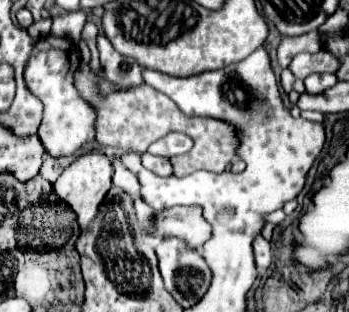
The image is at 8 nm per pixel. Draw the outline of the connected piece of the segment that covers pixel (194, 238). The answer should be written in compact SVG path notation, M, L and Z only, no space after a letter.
M172 206L154 212L148 232L160 240L178 238L188 248L198 250L212 236L212 226L202 214L202 206Z

